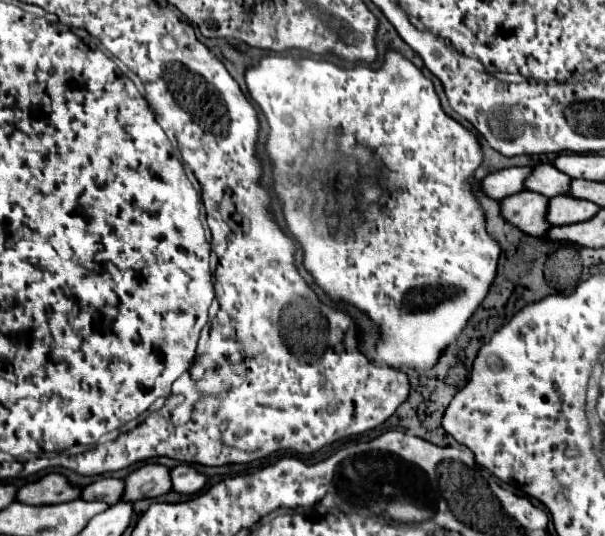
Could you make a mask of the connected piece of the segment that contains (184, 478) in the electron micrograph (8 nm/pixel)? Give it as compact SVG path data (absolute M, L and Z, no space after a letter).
M187 463L177 465L171 471L171 479L173 479L173 489L179 493L197 493L207 483L207 475L195 471L195 467Z

